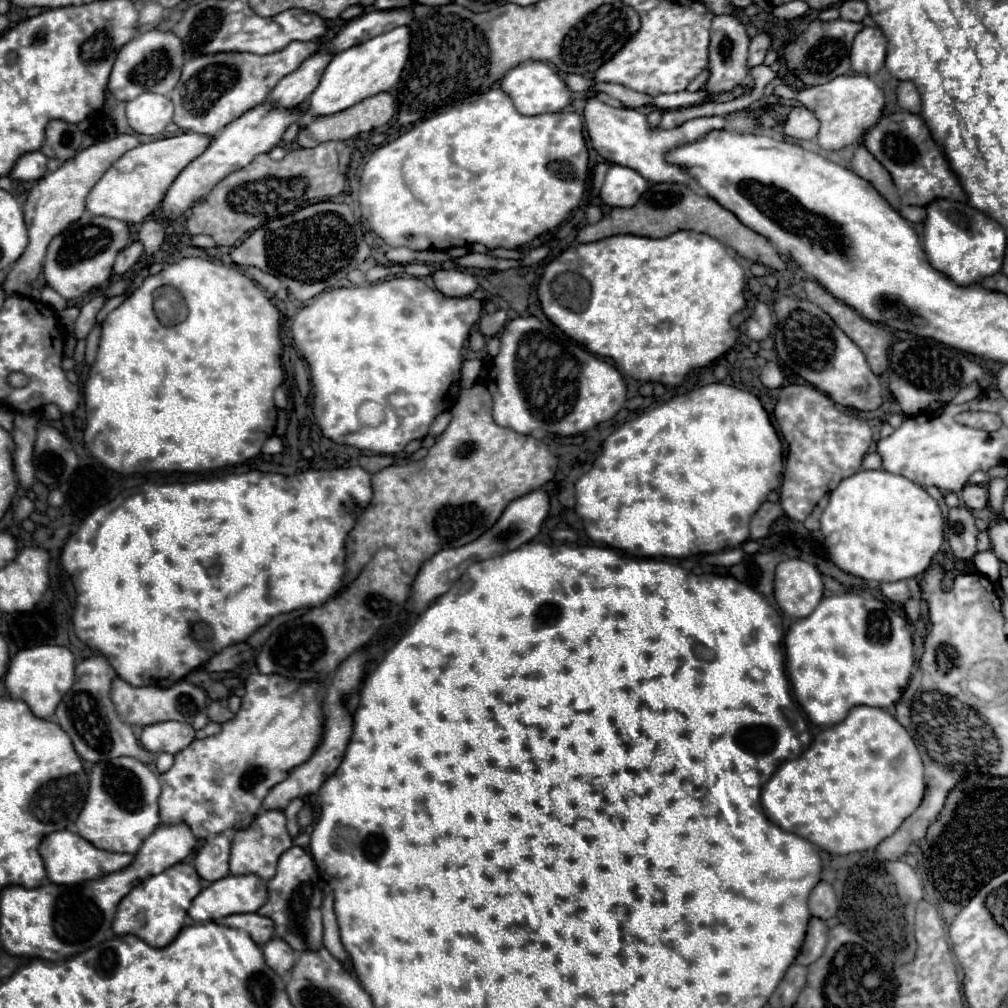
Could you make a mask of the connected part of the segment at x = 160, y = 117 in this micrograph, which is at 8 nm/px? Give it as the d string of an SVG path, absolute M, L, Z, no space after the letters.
M144 92L142 96L126 104L126 116L128 116L128 124L138 134L154 136L164 132L166 126L172 122L174 104L168 96Z

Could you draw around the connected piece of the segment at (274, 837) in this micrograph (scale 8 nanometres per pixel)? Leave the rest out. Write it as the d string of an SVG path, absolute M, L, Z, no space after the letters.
M264 810L260 812L246 828L234 830L232 854L230 854L230 872L246 874L254 872L262 880L270 880L276 872L278 858L292 846L292 838L286 830L286 816L282 810Z

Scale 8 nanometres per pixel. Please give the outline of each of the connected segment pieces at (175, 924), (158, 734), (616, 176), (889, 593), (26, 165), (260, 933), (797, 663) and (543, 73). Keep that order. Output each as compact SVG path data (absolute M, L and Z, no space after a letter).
M184 862L170 866L162 874L150 876L148 880L144 880L140 886L136 886L120 902L112 930L118 936L136 934L136 936L144 938L150 946L156 946L156 948L168 946L178 936L180 928L184 926L186 912L188 912L192 900L200 892L200 882L198 880L200 880L200 876L194 872L194 866L184 864Z
M162 722L152 724L142 730L140 744L148 752L168 752L178 754L186 746L190 746L196 738L196 730L186 722Z
M612 164L600 188L600 200L610 208L630 208L648 188L648 182L632 168Z
M906 580L892 582L892 584L880 584L880 590L882 590L882 594L884 594L890 602L906 602L906 600L908 600Z
M30 152L16 162L16 166L12 170L12 178L20 180L20 182L40 180L46 174L46 162L48 162L48 158L42 152Z
M234 914L220 920L220 924L228 928L240 928L246 930L256 944L266 944L266 940L274 934L274 922L260 914Z
M848 592L838 596L824 598L818 608L794 622L784 638L786 644L786 668L794 688L794 696L808 714L812 724L818 726L832 726L846 718L850 708L854 706L878 706L888 708L896 704L908 686L912 666L914 666L914 646L912 636L906 628L906 620L898 616L892 608L888 608L882 600L868 598L864 594Z
M528 60L528 62L522 62L522 64L514 66L502 78L500 88L510 96L514 108L520 114L524 114L524 116L536 116L536 114L546 114L546 112L560 112L572 100L572 92L560 80L560 76L554 72L554 68L550 64L538 62L538 60Z

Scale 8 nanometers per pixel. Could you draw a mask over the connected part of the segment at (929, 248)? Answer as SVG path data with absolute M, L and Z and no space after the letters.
M934 200L926 206L926 212L928 216L924 222L924 250L928 262L938 272L960 286L972 286L1002 270L1006 254L1006 234L994 220L968 204L952 200Z

